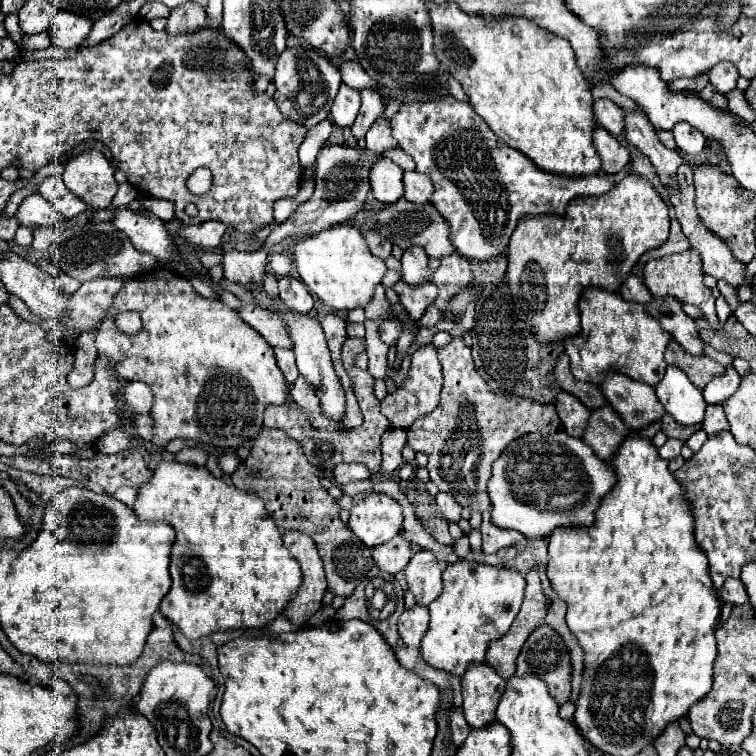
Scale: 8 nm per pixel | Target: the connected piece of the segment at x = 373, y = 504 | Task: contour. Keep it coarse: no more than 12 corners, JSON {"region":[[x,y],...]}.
{"region":[[372,493],[350,509],[346,525],[376,547],[400,533],[402,507]]}

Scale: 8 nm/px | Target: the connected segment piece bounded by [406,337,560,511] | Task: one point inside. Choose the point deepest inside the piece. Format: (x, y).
(471, 427)

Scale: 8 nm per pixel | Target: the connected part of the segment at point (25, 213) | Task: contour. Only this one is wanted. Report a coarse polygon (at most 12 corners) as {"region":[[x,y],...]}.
{"region":[[38,193],[16,211],[20,225],[30,229],[66,221]]}

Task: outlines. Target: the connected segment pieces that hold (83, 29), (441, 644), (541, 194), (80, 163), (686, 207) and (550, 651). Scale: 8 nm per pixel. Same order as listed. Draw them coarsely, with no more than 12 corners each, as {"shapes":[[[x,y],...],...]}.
{"shapes":[[[58,11],[50,41],[74,49],[88,37],[92,23]],[[446,565],[420,655],[462,677],[508,633],[526,581]],[[452,95],[392,135],[432,179],[460,257],[504,255],[520,219],[564,217],[614,175],[536,169]],[[100,151],[70,159],[64,183],[96,211],[118,189],[114,167]],[[680,165],[670,203],[702,271],[738,289],[746,265],[696,217],[692,169]],[[548,625],[536,627],[516,675],[546,681],[558,705],[570,699],[570,655]]]}

